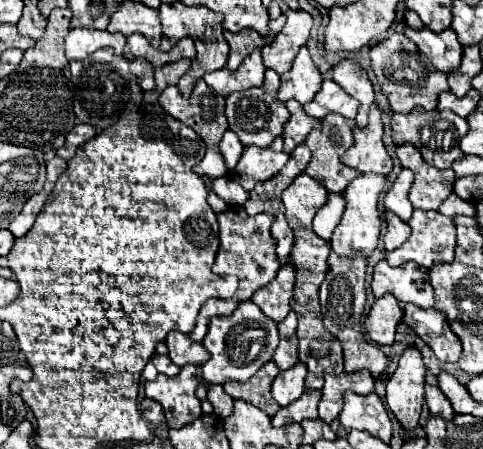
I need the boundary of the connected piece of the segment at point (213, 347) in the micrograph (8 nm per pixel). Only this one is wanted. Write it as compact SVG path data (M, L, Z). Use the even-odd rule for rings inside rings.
M243 301L237 307L237 313L229 317L213 317L209 323L209 333L203 339L205 349L211 353L211 359L201 365L203 381L197 387L197 397L207 399L207 385L223 385L227 381L249 381L267 361L271 361L277 345L277 323L271 323L269 317L261 313L251 301ZM207 383L207 385L203 385Z

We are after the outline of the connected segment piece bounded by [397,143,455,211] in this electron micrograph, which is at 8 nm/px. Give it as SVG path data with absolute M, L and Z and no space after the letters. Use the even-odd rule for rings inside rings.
M397 145L397 157L403 169L411 169L415 173L415 181L409 191L409 201L415 209L439 209L439 205L451 195L455 173L453 169L437 169L425 165L421 153L413 149L413 145Z

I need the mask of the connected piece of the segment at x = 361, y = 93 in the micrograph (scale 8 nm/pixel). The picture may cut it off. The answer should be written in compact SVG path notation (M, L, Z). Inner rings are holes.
M343 61L341 65L333 67L333 79L335 83L339 83L351 97L355 97L361 105L359 105L359 115L355 117L355 125L359 129L363 129L367 125L367 113L369 107L373 105L375 97L373 97L373 87L371 81L367 77L367 73L355 65L353 61Z

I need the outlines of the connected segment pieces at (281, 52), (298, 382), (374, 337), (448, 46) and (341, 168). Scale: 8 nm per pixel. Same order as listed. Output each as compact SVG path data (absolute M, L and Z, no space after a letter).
M285 7L281 11L287 17L283 31L279 35L275 35L275 39L261 49L263 65L267 69L275 69L279 75L291 69L293 57L307 43L309 31L311 31L311 25L313 25L311 15L301 11L301 9L293 11L289 7Z
M297 363L295 369L281 371L273 381L273 399L281 407L297 401L305 393L305 385L303 385L305 375L307 375L305 363Z
M381 297L371 305L371 311L365 319L365 331L373 343L393 345L395 327L403 319L403 309L395 297Z
M403 27L403 33L417 43L419 51L429 59L429 63L435 69L441 69L443 73L449 73L453 69L457 69L457 65L461 65L461 53L463 47L457 41L457 33L453 33L453 29L445 29L441 33L433 33L431 29L411 29L411 27Z
M329 113L329 117L325 117L325 121L321 121L321 129L313 129L307 139L305 145L311 149L311 161L305 169L307 175L311 175L313 179L321 181L331 193L341 193L341 189L345 189L349 185L349 181L353 181L353 177L357 177L357 173L353 173L353 169L345 169L345 165L341 165L341 153L345 153L351 145L353 145L353 133L351 127L345 119L337 117L337 113Z

